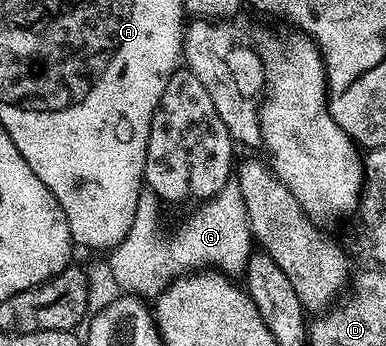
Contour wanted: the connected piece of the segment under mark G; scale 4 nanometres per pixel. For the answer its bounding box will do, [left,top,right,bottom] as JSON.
[108,182,254,298]

